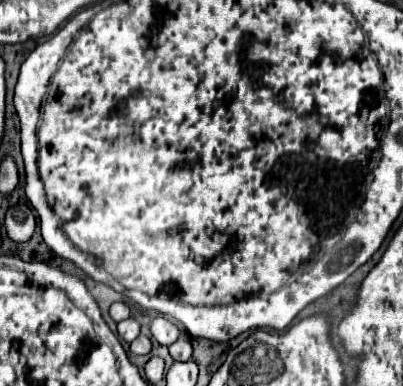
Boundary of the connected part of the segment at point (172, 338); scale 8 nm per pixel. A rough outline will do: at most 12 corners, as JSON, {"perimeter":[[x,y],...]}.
{"perimeter":[[168,318],[152,320],[150,332],[160,344],[170,346],[180,336]]}

